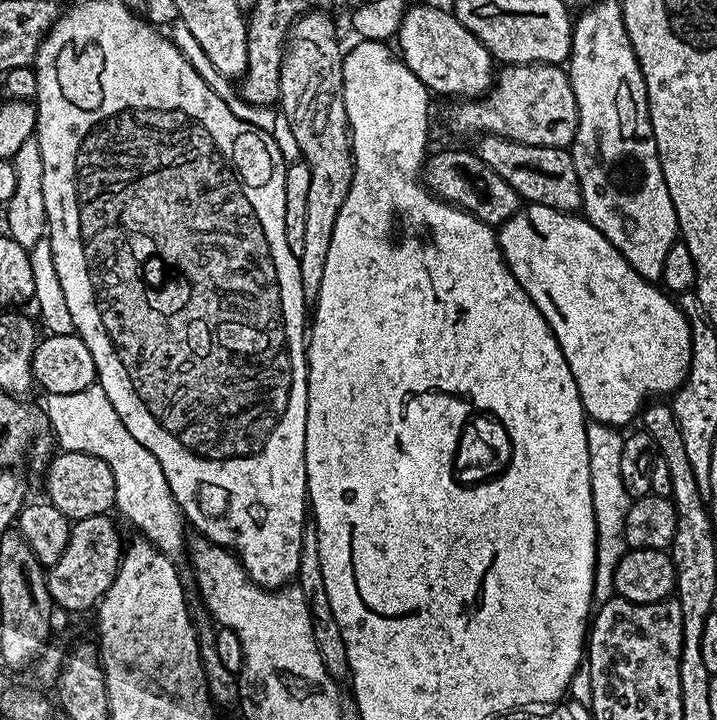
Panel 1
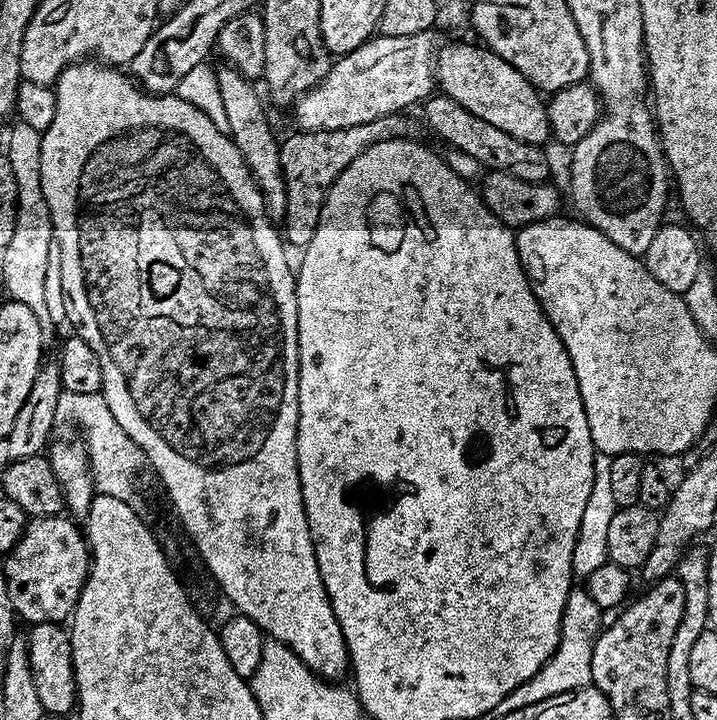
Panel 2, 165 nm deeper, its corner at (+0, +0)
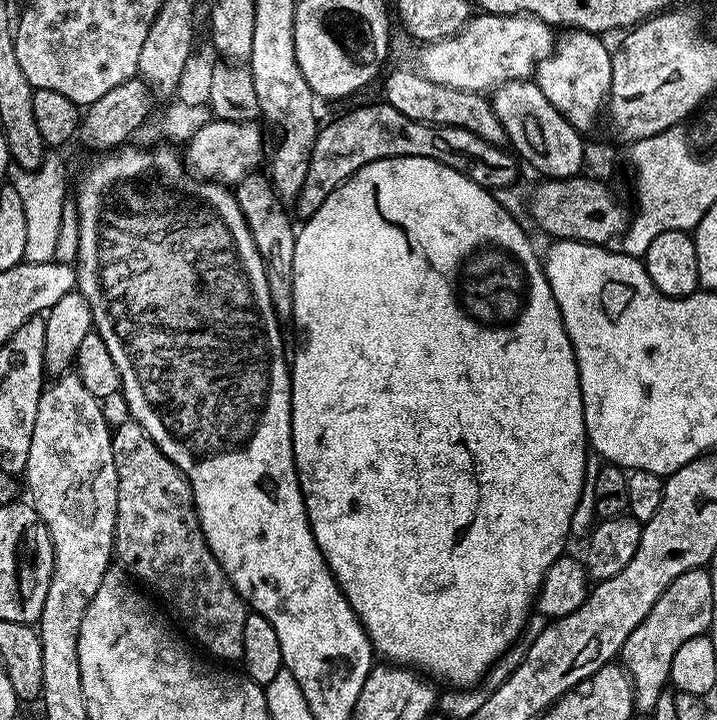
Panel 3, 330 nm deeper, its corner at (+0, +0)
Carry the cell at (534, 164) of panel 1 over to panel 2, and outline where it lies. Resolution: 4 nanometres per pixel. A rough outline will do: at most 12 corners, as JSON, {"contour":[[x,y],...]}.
{"contour":[[449,96],[424,120],[464,156],[526,182],[549,179],[544,148],[482,122]]}

